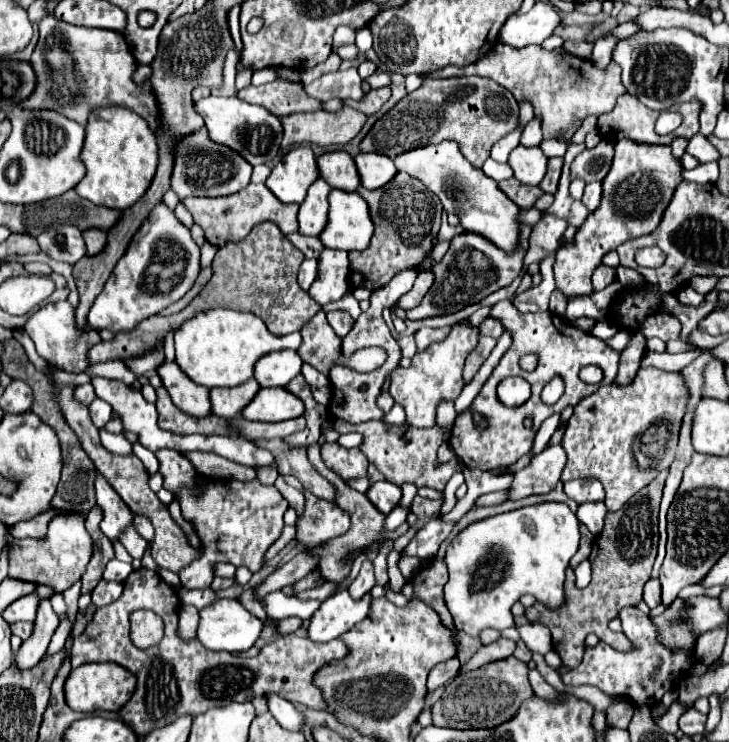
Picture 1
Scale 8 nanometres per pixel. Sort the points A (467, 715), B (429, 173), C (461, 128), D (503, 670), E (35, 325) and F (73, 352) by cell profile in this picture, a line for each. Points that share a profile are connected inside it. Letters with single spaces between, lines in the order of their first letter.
A D
B
C
E F

